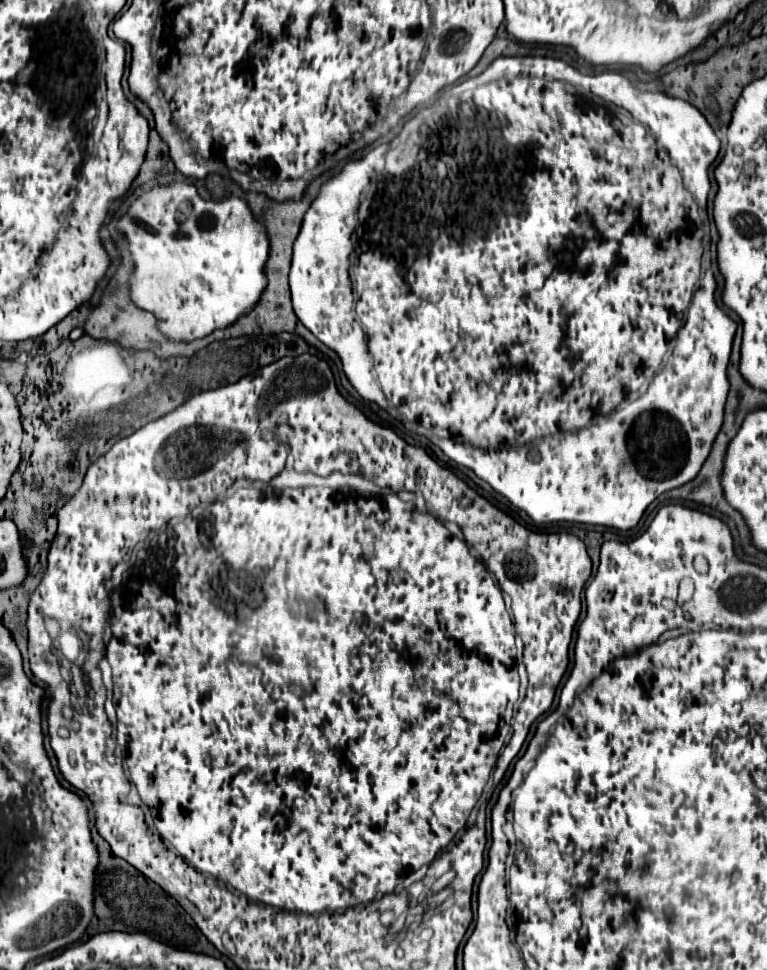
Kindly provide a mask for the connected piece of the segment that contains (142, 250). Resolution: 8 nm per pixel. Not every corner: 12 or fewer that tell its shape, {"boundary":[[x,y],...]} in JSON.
{"boundary":[[155,187],[119,229],[131,299],[171,341],[263,293],[265,229],[235,195]]}

